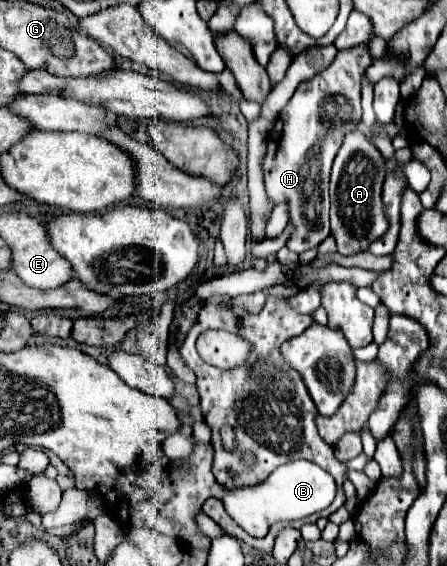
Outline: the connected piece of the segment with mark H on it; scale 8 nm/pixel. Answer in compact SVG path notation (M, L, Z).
M368 44L340 50L326 70L316 74L312 80L300 82L294 96L280 110L276 124L268 136L268 152L262 162L264 188L268 192L268 198L272 200L272 206L278 206L282 202L288 204L288 224L292 224L292 232L286 240L286 248L296 254L320 246L320 242L330 236L330 168L336 152L340 150L340 142L358 126L362 118L360 78L370 64L372 56L368 52Z

